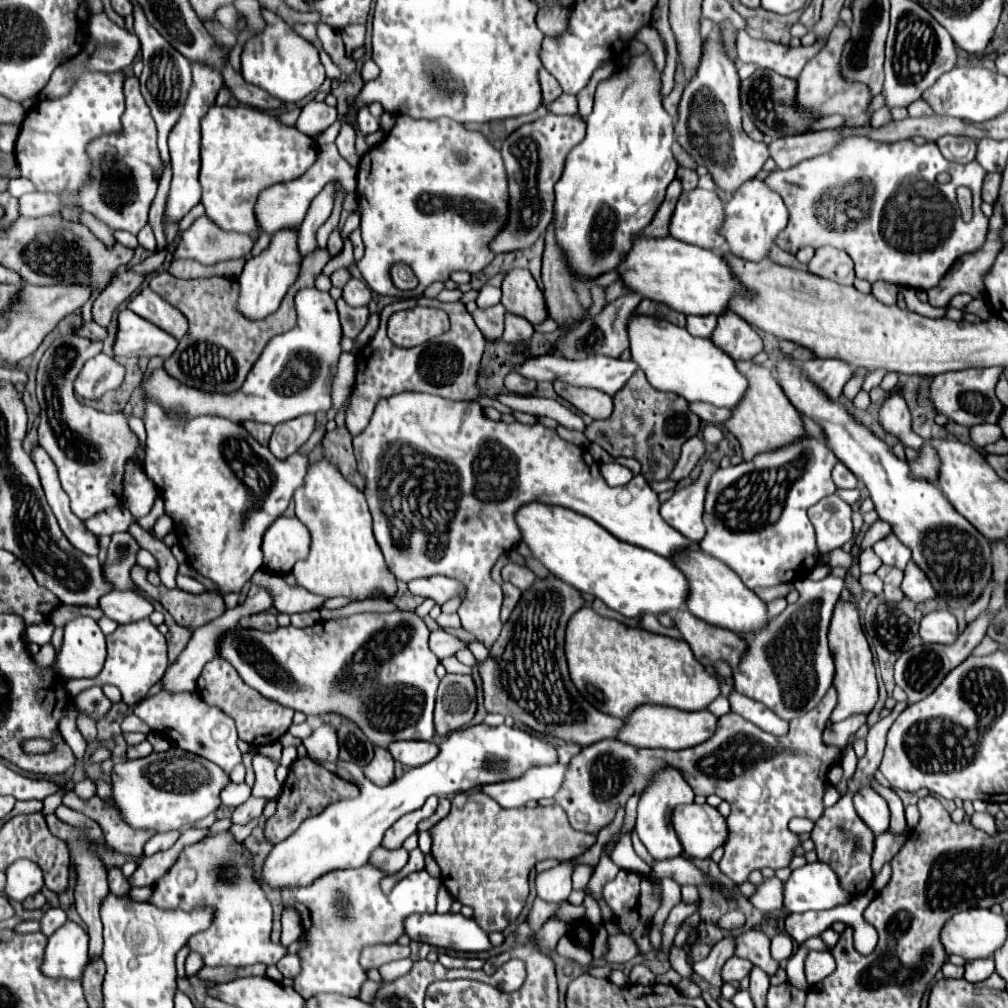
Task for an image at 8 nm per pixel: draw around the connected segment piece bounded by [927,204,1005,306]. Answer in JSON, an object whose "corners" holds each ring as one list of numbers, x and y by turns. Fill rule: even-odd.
{"corners":[[995,204,995,214,989,220,989,234,983,250,979,254,965,254,951,266,951,270,945,274,945,278,931,290,929,294,929,304,931,306,947,306,949,300,955,294,967,292,973,298,985,296,985,284,983,278,989,274,993,268,993,262,1001,250,1001,240,999,240,999,230,1005,226,999,204]]}

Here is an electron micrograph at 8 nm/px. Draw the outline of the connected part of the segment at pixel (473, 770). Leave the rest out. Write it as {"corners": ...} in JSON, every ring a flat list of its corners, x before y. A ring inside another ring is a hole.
{"corners":[[477,724,457,730,439,748,441,752,435,760,419,768,411,768,393,784,383,788,369,782,363,776,359,764,338,760,339,767,359,776,361,796,353,800,335,802,327,806,327,810,323,810,319,816,307,818,289,838,273,846,267,860,263,862,261,876,257,880,261,884,267,884,271,890,283,890,309,886,317,878,333,870,359,868,367,864,371,852,381,844,385,830,403,814,421,808,431,794,447,796,467,792,483,784,515,780,539,764,557,762,557,750,553,744,543,742,537,736,531,736,525,730,509,728,505,724,495,728,487,724]]}

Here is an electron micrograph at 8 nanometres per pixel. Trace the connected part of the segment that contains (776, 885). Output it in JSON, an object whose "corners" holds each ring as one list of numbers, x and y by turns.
{"corners":[[771,876,765,878,757,888,755,894,749,896,749,902,761,910,761,912,773,912,777,908,783,908,783,890,781,890,781,880]]}

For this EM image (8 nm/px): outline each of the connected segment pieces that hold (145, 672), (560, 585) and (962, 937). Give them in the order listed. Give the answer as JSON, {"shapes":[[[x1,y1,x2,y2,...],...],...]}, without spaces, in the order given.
{"shapes":[[[145,618,145,620,137,620,129,624,119,624,117,630,107,636,107,660,105,660,103,670,95,678,83,678,83,680,63,678,63,686,67,694,75,698,77,694,93,686,113,684,121,690,125,704,137,704,147,696,149,688,161,680,167,666,169,666,169,660,167,660,165,636]],[[555,576,537,578,535,584,521,594,501,636,491,646,489,658,477,664,487,712,509,714,539,734,555,736,579,746,617,736,623,720,595,710,585,702,569,678,563,654,565,626,583,602,579,590]],[[971,908,965,912,955,914,951,920,945,922,945,926,941,928,941,944,945,948,945,952,951,954,959,954,965,960,975,960,975,958,989,958,993,956,993,952,997,948,1003,946,1005,938,1007,938,1007,920,1001,914,993,914,991,910,983,910,983,908]]]}

